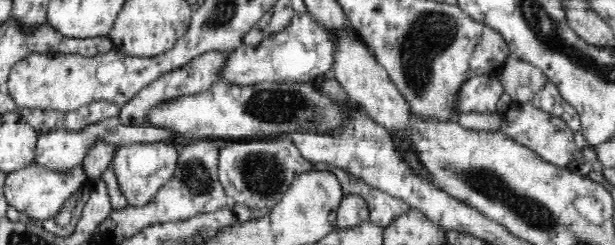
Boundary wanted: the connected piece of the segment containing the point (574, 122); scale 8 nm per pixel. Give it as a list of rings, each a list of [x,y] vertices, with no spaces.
[[[548,79],[530,103],[552,116],[561,117],[574,132],[582,129],[578,112],[564,100],[560,95],[560,90],[556,88],[556,84],[552,80]]]

